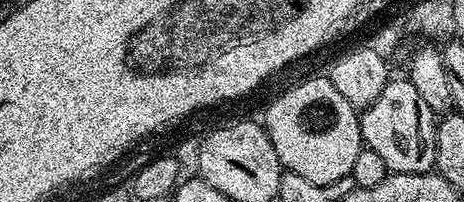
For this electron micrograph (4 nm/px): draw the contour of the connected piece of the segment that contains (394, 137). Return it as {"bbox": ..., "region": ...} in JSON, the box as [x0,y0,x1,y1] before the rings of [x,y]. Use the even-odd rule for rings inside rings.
{"bbox":[360,79,438,173],"region":[[[391,79],[384,91],[380,91],[376,103],[361,110],[360,120],[363,146],[376,151],[376,155],[384,159],[389,172],[428,173],[434,169],[438,121],[409,79]]]}

